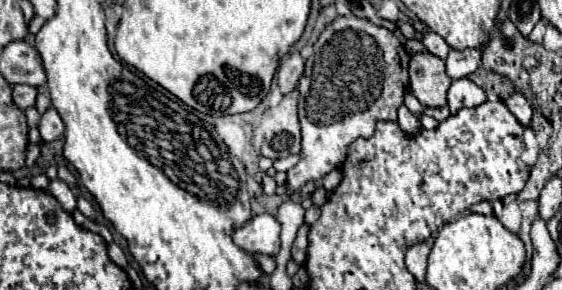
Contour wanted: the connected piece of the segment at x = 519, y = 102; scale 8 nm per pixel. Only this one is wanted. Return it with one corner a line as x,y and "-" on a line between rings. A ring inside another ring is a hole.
512,93
512,95
508,95
508,97
504,99
504,103
506,103
506,107
516,115
516,119
518,119
524,127
530,125
532,109
530,109
528,101
524,99
524,95
520,95
520,93

